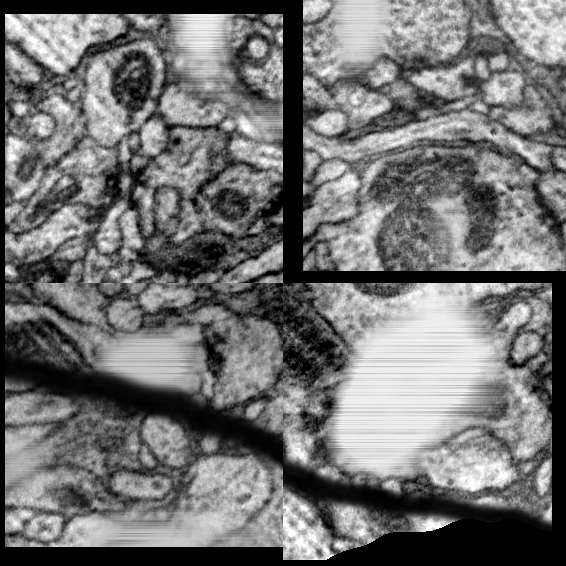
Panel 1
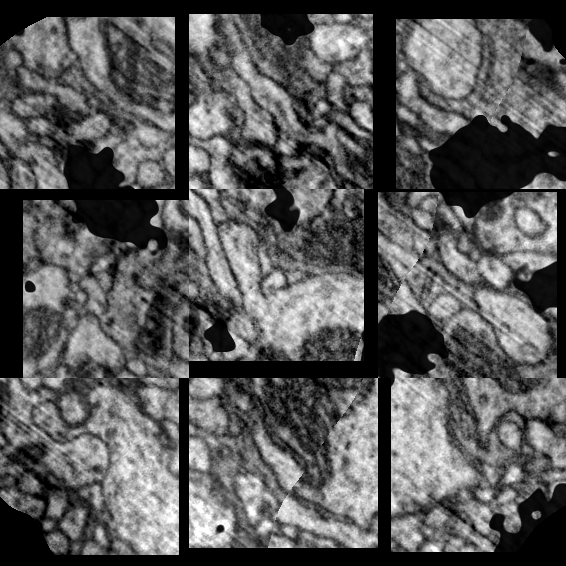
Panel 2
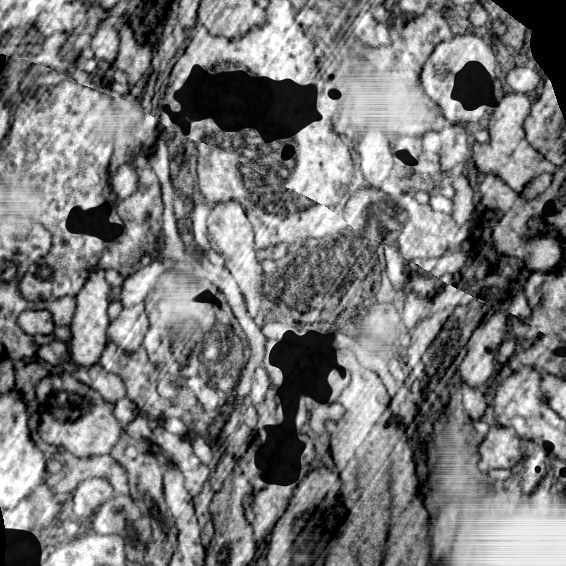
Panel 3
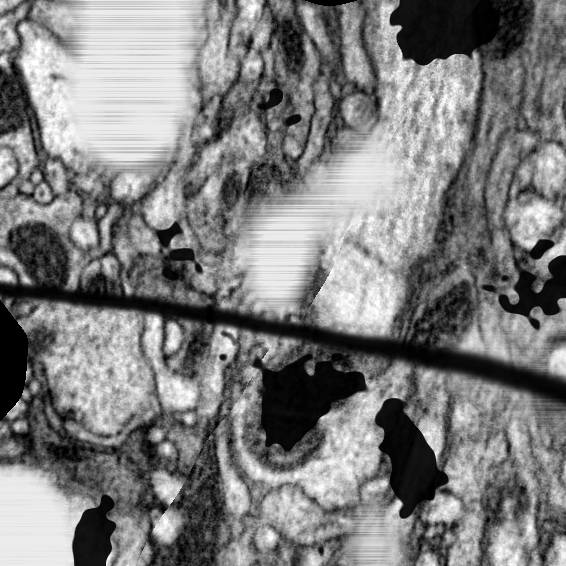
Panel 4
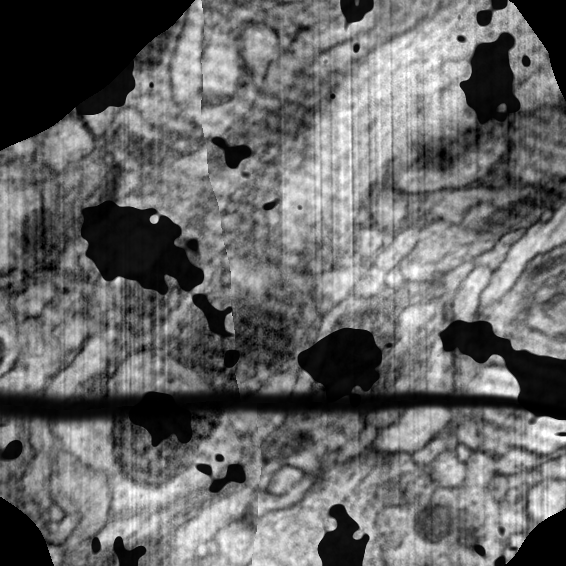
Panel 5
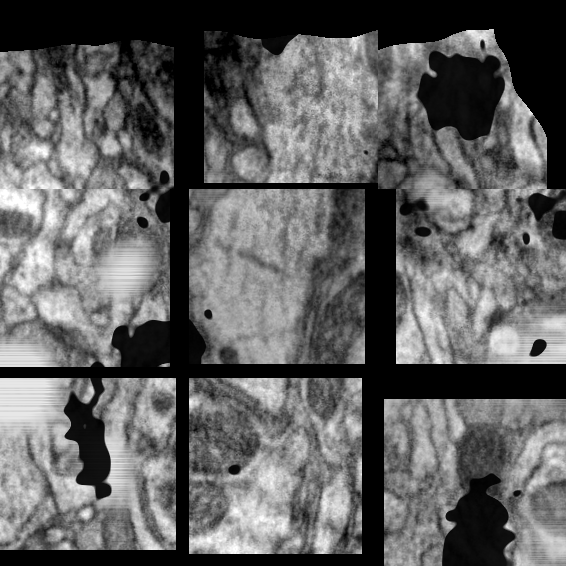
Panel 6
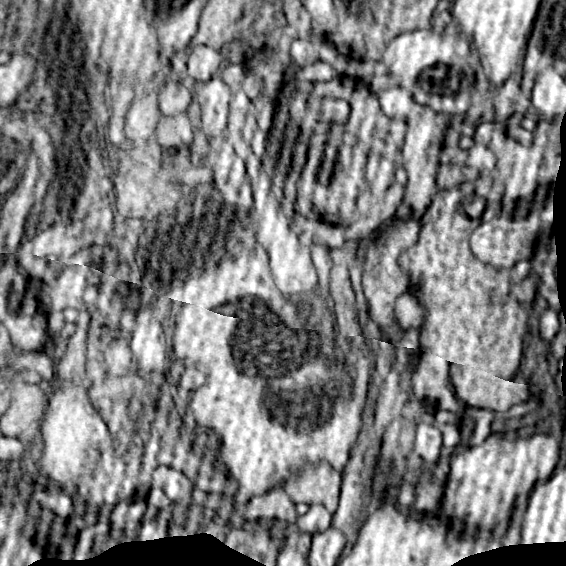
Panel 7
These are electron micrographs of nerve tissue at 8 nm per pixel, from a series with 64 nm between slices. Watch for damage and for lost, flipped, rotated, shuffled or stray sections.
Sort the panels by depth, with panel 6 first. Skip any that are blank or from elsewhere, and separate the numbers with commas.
6, 4, 5, 3, 7, 1, 2

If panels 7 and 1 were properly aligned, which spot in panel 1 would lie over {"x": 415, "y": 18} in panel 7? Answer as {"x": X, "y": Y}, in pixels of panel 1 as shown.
{"x": 73, "y": 118}

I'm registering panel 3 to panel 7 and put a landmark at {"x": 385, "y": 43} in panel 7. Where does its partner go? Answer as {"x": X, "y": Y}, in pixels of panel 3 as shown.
{"x": 114, "y": 449}

